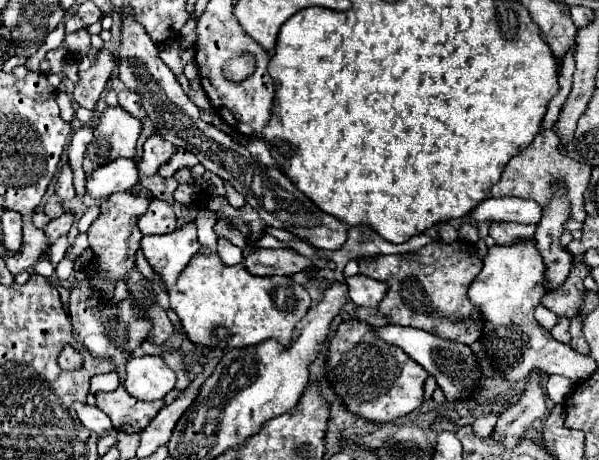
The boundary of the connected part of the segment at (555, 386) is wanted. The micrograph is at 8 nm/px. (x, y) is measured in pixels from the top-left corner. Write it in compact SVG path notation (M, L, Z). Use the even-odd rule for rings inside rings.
M550 376L548 384L546 384L546 392L552 398L552 402L560 404L568 398L568 394L572 392L574 382L570 378L562 378L562 376Z

